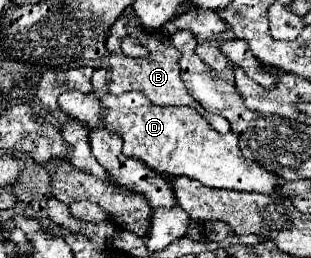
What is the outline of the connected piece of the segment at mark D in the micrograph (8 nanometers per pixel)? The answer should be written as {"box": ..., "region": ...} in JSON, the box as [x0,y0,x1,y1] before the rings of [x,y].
{"box":[101,92,279,194],"region":[[[141,92],[111,94],[101,98],[105,104],[103,126],[109,132],[119,132],[123,138],[123,152],[129,158],[145,162],[151,170],[165,176],[187,176],[211,188],[275,194],[279,178],[267,172],[253,160],[247,160],[237,144],[233,132],[219,134],[203,116],[189,106],[155,106]]]}

